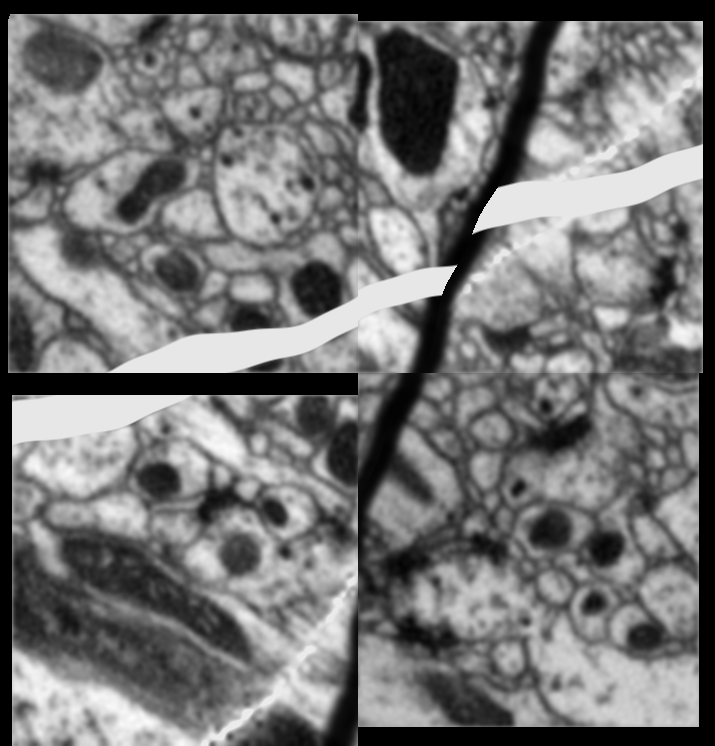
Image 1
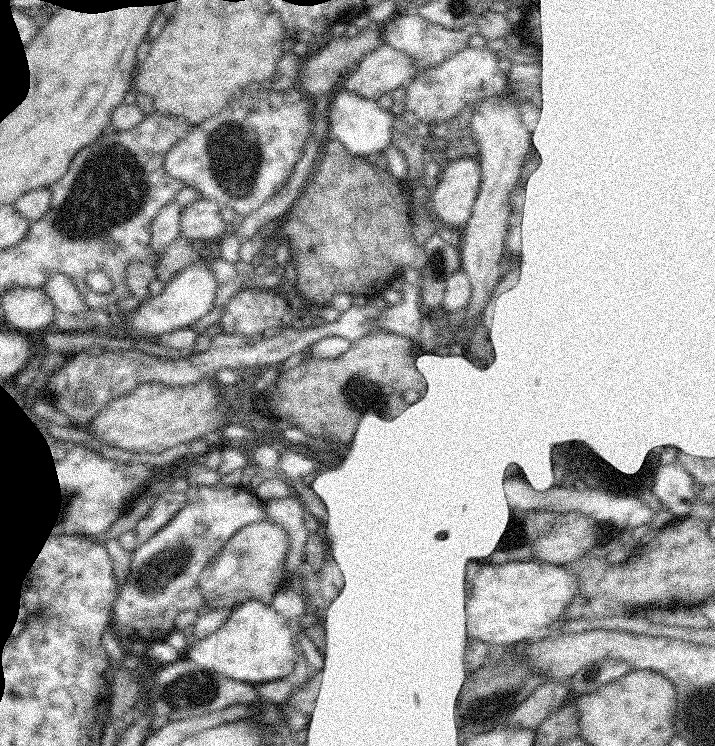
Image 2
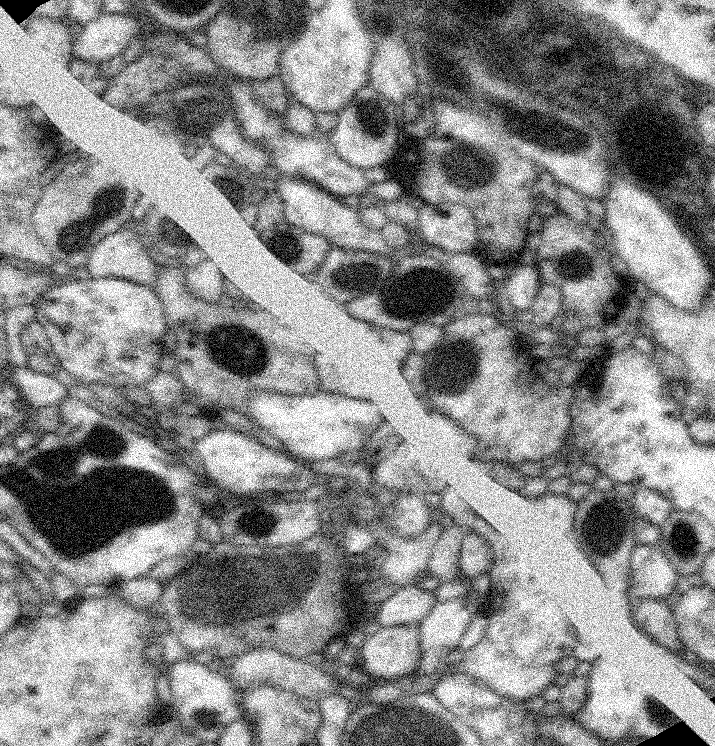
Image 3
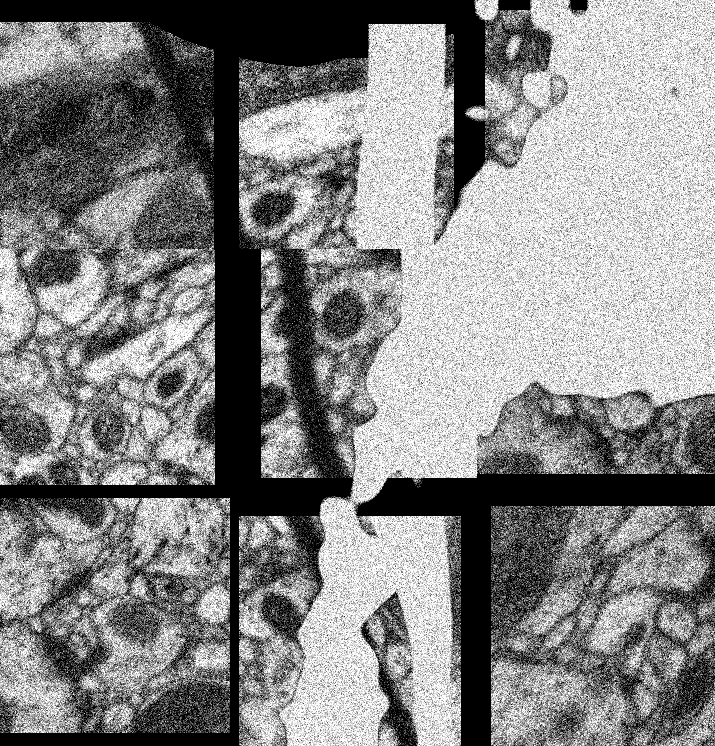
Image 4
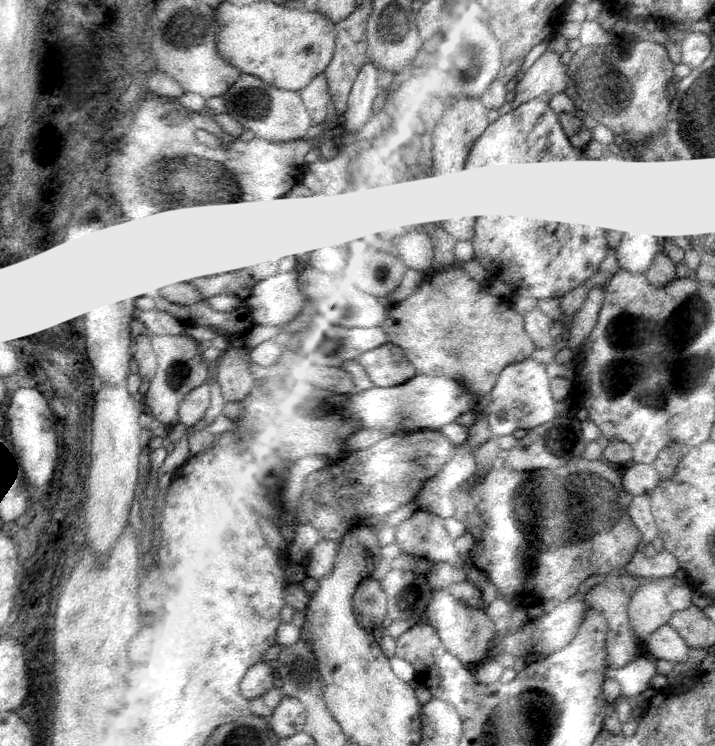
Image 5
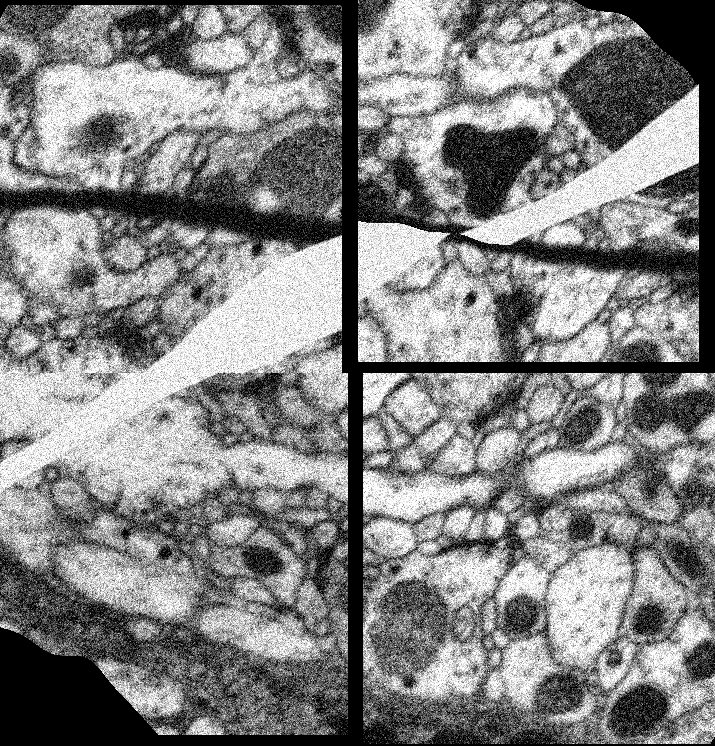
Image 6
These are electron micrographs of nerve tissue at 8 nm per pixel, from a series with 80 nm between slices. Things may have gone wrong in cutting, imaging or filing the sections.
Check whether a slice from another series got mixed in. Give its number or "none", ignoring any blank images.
2

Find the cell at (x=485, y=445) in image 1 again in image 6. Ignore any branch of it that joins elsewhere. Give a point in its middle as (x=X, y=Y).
(x=122, y=253)

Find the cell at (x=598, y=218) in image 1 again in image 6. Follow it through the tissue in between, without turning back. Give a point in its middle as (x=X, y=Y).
(x=208, y=22)

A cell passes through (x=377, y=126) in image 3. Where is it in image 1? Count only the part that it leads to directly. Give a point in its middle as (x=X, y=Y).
(x=173, y=469)

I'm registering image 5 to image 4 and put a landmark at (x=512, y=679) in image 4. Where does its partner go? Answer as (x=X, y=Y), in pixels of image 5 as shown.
(x=677, y=515)

